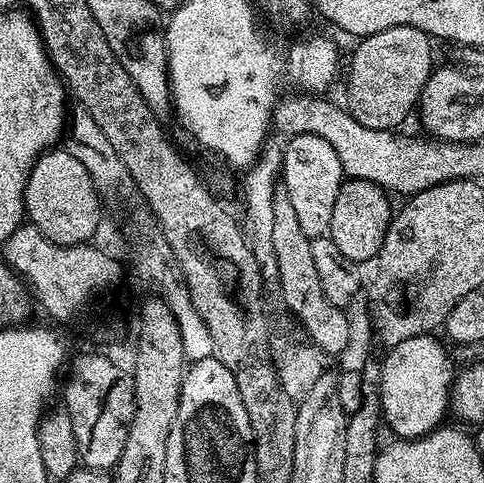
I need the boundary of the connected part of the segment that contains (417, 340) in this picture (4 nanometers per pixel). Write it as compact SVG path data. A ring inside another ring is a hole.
M424 333L392 346L380 362L381 412L384 424L397 439L425 437L442 424L449 409L449 391L455 368L449 362L449 353L436 341L436 336Z

